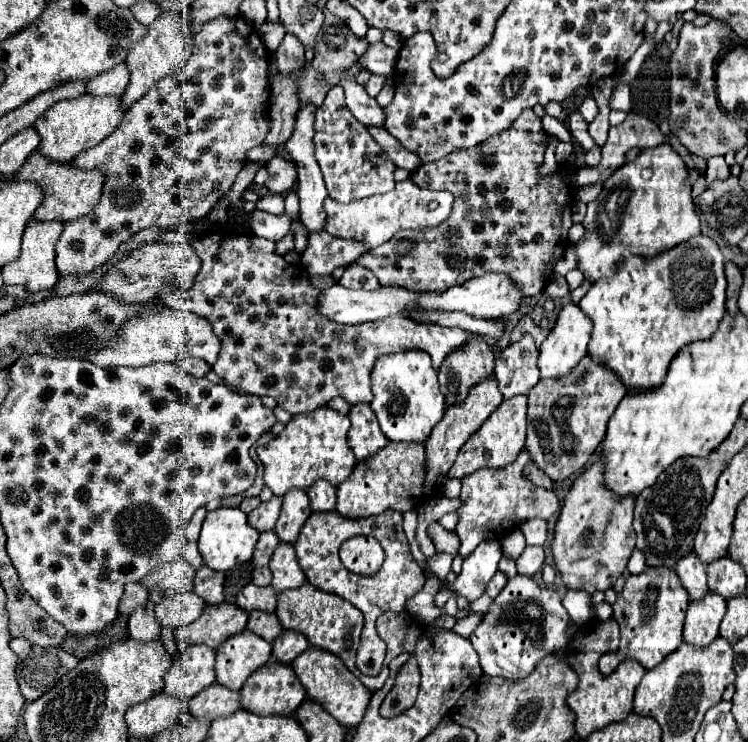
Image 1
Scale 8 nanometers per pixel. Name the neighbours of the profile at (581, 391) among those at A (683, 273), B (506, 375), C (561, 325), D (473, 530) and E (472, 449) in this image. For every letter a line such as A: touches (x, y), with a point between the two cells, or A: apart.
A: touches (609, 369)
B: touches (533, 386)
C: touches (565, 374)
D: touches (530, 453)
E: touches (526, 420)

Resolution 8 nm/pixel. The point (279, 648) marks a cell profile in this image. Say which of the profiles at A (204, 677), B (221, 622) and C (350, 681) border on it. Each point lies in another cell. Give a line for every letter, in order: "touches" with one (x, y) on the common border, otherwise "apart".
A: apart
B: apart
C: touches (300, 653)

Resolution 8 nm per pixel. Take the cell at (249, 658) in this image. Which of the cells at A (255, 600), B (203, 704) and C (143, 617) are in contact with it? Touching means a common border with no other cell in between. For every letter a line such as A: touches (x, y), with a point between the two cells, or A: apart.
A: apart
B: touches (227, 686)
C: apart

